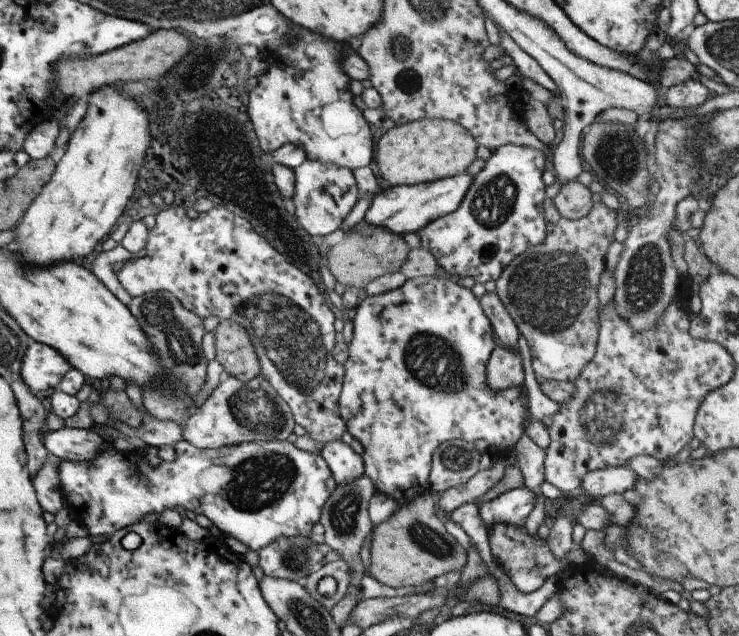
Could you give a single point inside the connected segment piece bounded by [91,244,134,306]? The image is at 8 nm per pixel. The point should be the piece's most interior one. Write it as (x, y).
(101, 264)

